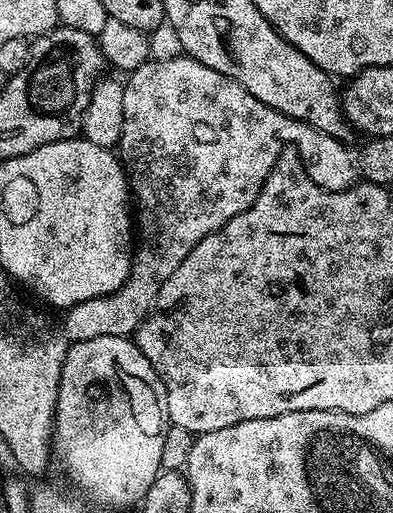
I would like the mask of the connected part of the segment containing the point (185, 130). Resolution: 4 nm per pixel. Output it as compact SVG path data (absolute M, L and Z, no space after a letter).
M187 55L179 56L164 57L161 61L150 59L142 67L131 70L127 74L128 81L125 80L123 82L122 135L118 146L118 156L124 166L124 172L128 175L130 197L134 202L132 270L126 279L126 283L122 283L122 287L118 291L114 291L110 295L102 295L98 299L86 299L84 303L78 303L74 307L70 307L63 314L62 328L69 342L89 341L99 337L131 338L135 334L136 328L143 323L144 318L152 312L162 283L166 283L166 279L170 279L170 275L174 275L174 271L182 263L182 259L186 259L186 255L190 255L190 251L194 251L194 247L198 247L198 243L202 243L202 239L206 239L206 235L210 235L214 231L218 231L226 223L230 223L230 219L234 219L234 215L246 211L246 207L250 207L250 203L254 203L254 199L258 199L258 195L262 191L262 183L266 183L266 175L270 175L270 167L274 167L274 159L278 159L278 155L284 145L293 145L300 153L300 158L304 160L304 170L308 172L310 179L314 179L314 183L318 183L318 187L322 187L326 191L342 191L357 184L358 165L354 160L354 153L347 149L349 146L345 142L339 141L337 137L320 133L317 129L312 129L309 125L304 124L304 122L294 120L293 117L282 115L277 109L266 107L266 103L254 99L254 95L250 95L250 91L246 91L246 87L242 87L234 79L230 79L226 75L222 75L202 63L198 63L192 57Z

